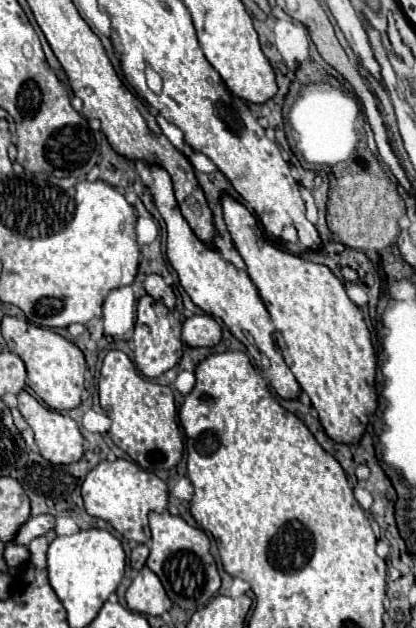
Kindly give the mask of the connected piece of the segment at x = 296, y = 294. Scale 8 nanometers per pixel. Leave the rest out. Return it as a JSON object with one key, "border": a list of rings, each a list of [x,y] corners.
{"border":[[[223,196],[223,216],[227,230],[235,242],[235,248],[247,264],[247,274],[257,286],[259,296],[267,312],[271,314],[271,320],[275,324],[275,338],[283,352],[285,364],[301,384],[303,392],[311,398],[313,408],[319,412],[321,426],[325,428],[331,440],[339,444],[357,444],[365,434],[369,416],[377,410],[377,390],[375,390],[377,358],[361,310],[349,300],[343,282],[335,278],[327,266],[313,264],[303,260],[301,256],[273,248],[263,238],[255,216],[245,206],[235,202],[231,196]]]}

